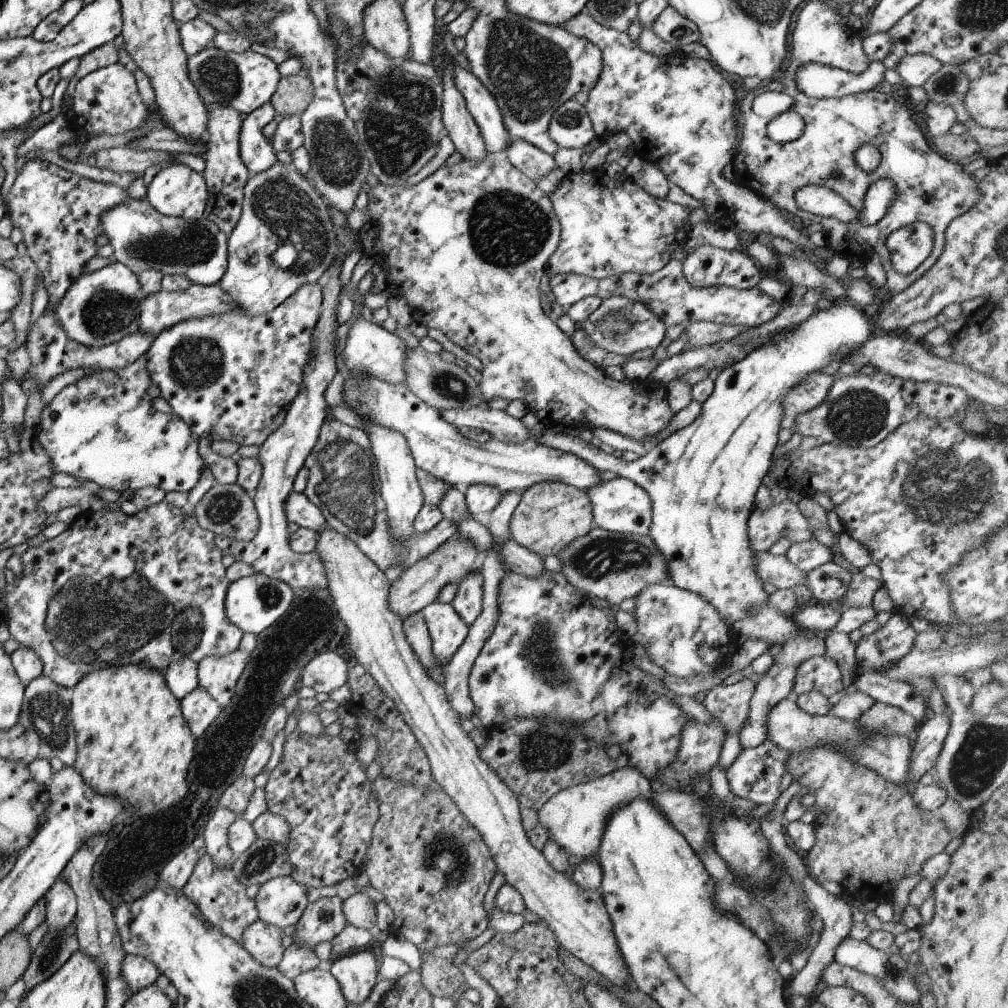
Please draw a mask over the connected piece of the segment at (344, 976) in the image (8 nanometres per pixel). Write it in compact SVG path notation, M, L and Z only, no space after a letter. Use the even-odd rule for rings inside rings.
M351 952L331 961L329 973L339 986L344 1003L361 1004L375 984L379 963L374 952Z

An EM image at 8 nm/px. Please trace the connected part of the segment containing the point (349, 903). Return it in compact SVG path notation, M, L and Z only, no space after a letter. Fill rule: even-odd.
M364 890L344 900L341 904L341 910L346 925L363 928L374 933L376 906Z

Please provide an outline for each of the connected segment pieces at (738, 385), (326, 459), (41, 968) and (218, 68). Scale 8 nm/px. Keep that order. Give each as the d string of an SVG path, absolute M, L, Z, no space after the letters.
M832 302L818 305L809 310L805 320L787 326L787 332L781 332L771 342L747 352L743 360L723 368L715 378L711 395L702 403L699 416L689 426L673 432L653 446L648 446L646 454L633 462L624 462L612 454L605 454L589 442L564 434L560 429L556 431L548 424L539 433L539 442L573 454L599 472L610 471L617 477L637 484L651 502L648 536L667 562L669 583L676 588L699 594L705 602L709 602L723 618L731 634L738 638L739 645L745 640L765 640L769 647L774 644L782 646L787 638L800 633L807 635L808 632L800 631L790 616L783 616L775 608L767 606L768 595L762 588L763 582L755 574L755 552L748 544L746 526L747 518L755 506L755 492L769 471L772 452L777 446L779 422L783 414L781 400L809 374L817 374L832 362L847 362L847 358L875 333L872 313L866 315L853 306Z
M335 419L324 420L315 446L305 458L303 466L307 468L307 481L302 494L319 508L328 529L349 538L380 572L393 564L404 570L413 566L417 560L431 554L437 546L441 546L457 532L455 524L449 518L443 518L428 532L413 533L405 540L405 544L395 544L395 538L391 538L387 530L387 516L379 496L379 478L371 444L361 428L351 428Z
M73 919L69 926L65 926L59 932L49 932L47 930L42 936L42 940L29 956L29 964L25 972L21 974L21 980L25 988L20 999L25 998L25 994L57 972L57 970L78 951L77 936L75 935L75 924Z
M211 44L193 56L187 55L186 68L187 78L204 105L219 104L235 110L240 116L253 113L268 102L280 78L276 65L261 54L249 49L241 53L222 52Z

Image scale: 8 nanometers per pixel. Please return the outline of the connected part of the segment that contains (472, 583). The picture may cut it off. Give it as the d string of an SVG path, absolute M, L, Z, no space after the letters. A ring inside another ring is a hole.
M471 572L465 578L461 578L461 582L457 584L457 592L451 600L450 606L455 610L455 613L461 622L469 628L473 626L473 622L477 620L477 616L481 614L482 608L482 590L481 590L481 574Z

